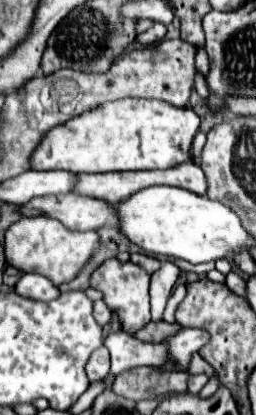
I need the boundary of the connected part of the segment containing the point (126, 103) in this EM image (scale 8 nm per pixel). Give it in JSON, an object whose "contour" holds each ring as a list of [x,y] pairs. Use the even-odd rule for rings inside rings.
{"contour":[[[122,98],[96,106],[66,124],[50,128],[30,156],[32,170],[68,172],[120,172],[172,168],[190,160],[192,138],[200,118],[190,108],[176,108],[162,100]]]}

